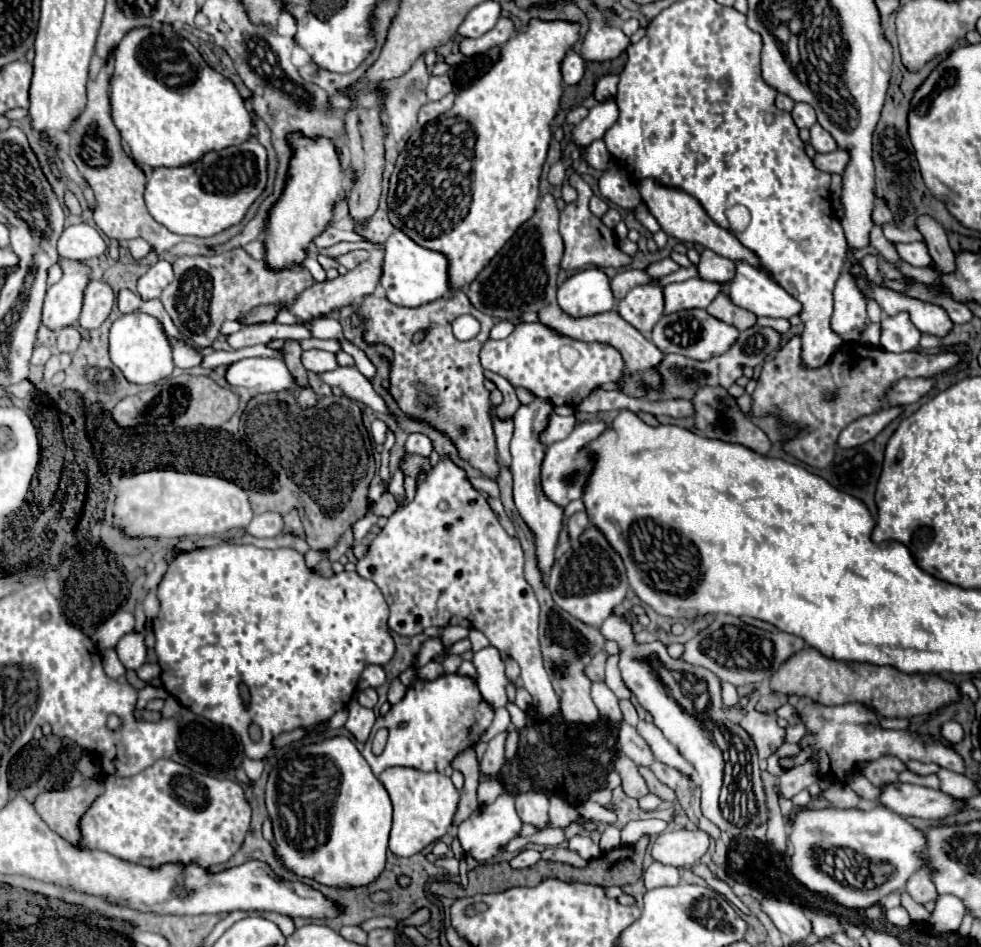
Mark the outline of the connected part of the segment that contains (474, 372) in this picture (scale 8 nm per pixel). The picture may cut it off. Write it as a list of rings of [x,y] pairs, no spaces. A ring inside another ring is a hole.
[[[462,291],[420,307],[400,307],[382,295],[368,295],[362,301],[358,315],[366,329],[366,341],[382,341],[394,349],[396,357],[390,363],[390,393],[398,401],[400,409],[442,429],[450,439],[454,439],[462,459],[496,479],[498,457],[490,419],[492,403],[488,397],[490,393],[484,387],[482,365],[478,359],[480,347],[486,343],[494,319],[476,311]],[[466,313],[480,321],[482,331],[470,341],[458,341],[452,333],[452,323]],[[418,331],[424,331],[426,337],[414,345],[412,337]]]

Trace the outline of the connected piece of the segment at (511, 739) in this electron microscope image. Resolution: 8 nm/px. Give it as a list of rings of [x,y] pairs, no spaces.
[[[514,727],[508,729],[508,737],[506,737],[506,757],[514,757],[518,749],[518,731]]]

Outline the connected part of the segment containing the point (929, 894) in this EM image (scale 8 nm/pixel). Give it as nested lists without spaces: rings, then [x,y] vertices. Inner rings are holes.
[[[924,869],[924,871],[916,871],[908,883],[906,883],[906,893],[920,905],[926,905],[930,901],[936,901],[938,899],[938,893],[936,893],[936,887],[934,883],[930,881],[930,871]]]

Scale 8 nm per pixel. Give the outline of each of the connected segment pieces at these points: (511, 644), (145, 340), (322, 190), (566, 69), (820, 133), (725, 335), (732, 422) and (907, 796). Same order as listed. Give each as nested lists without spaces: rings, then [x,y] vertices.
[[[440,457],[438,465],[432,467],[432,471],[428,473],[426,481],[418,487],[416,497],[414,497],[412,501],[408,501],[406,505],[402,505],[392,517],[388,517],[386,527],[372,539],[372,543],[370,543],[370,547],[368,547],[368,553],[356,563],[356,571],[358,571],[360,577],[374,581],[374,583],[378,585],[378,589],[382,591],[386,603],[390,605],[390,617],[388,617],[388,627],[390,627],[390,631],[394,631],[394,633],[398,633],[398,635],[410,635],[410,637],[412,637],[412,635],[418,635],[418,633],[422,633],[422,629],[432,627],[432,625],[434,625],[434,627],[462,625],[462,627],[468,627],[468,629],[478,629],[478,631],[482,631],[482,633],[490,639],[490,643],[492,643],[496,649],[504,651],[506,655],[510,655],[510,657],[520,665],[520,669],[522,669],[520,679],[522,679],[522,683],[524,683],[524,689],[532,695],[532,701],[534,701],[532,705],[540,711],[540,715],[546,717],[546,719],[552,719],[552,717],[560,715],[560,697],[558,697],[556,691],[552,689],[552,683],[550,683],[550,679],[548,679],[548,673],[546,673],[546,669],[544,669],[544,665],[542,665],[540,633],[538,633],[540,605],[538,605],[536,593],[532,591],[530,583],[524,579],[524,553],[522,553],[520,541],[518,541],[516,537],[510,537],[510,535],[504,531],[504,527],[500,525],[496,513],[490,509],[488,499],[470,483],[466,471],[464,471],[462,467],[458,467],[452,459]]]
[[[144,313],[122,315],[110,329],[110,359],[124,373],[126,381],[136,385],[152,385],[172,375],[172,349],[158,319]]]
[[[288,133],[292,157],[288,163],[286,185],[280,199],[272,205],[266,219],[266,265],[272,271],[300,267],[306,259],[308,245],[328,227],[332,221],[332,207],[346,197],[344,181],[352,175],[350,169],[342,167],[336,147],[328,137],[310,139],[304,133]]]
[[[570,49],[570,51],[564,55],[560,67],[562,67],[564,83],[574,85],[574,83],[578,83],[578,81],[582,79],[582,73],[584,73],[584,59],[582,59],[578,53],[574,53],[574,51]]]
[[[818,123],[810,129],[810,145],[814,147],[816,153],[830,153],[830,151],[838,149],[832,135],[826,129],[822,129],[822,125],[818,125]]]
[[[684,309],[670,315],[662,315],[662,319],[654,325],[650,339],[662,353],[678,353],[684,357],[704,361],[728,351],[728,347],[738,339],[738,329],[718,321],[704,309]]]
[[[702,387],[698,389],[696,397],[692,399],[694,407],[696,407],[696,427],[698,431],[704,435],[704,437],[710,437],[710,439],[722,439],[722,441],[728,441],[728,443],[740,443],[760,455],[768,455],[770,449],[772,449],[772,443],[770,439],[766,437],[766,433],[762,429],[758,429],[750,419],[748,415],[744,415],[738,407],[736,407],[736,401],[734,397],[728,395],[728,391],[724,387]]]
[[[888,783],[880,787],[878,803],[890,811],[896,811],[898,815],[922,819],[942,819],[964,807],[964,803],[942,791],[910,783]]]

